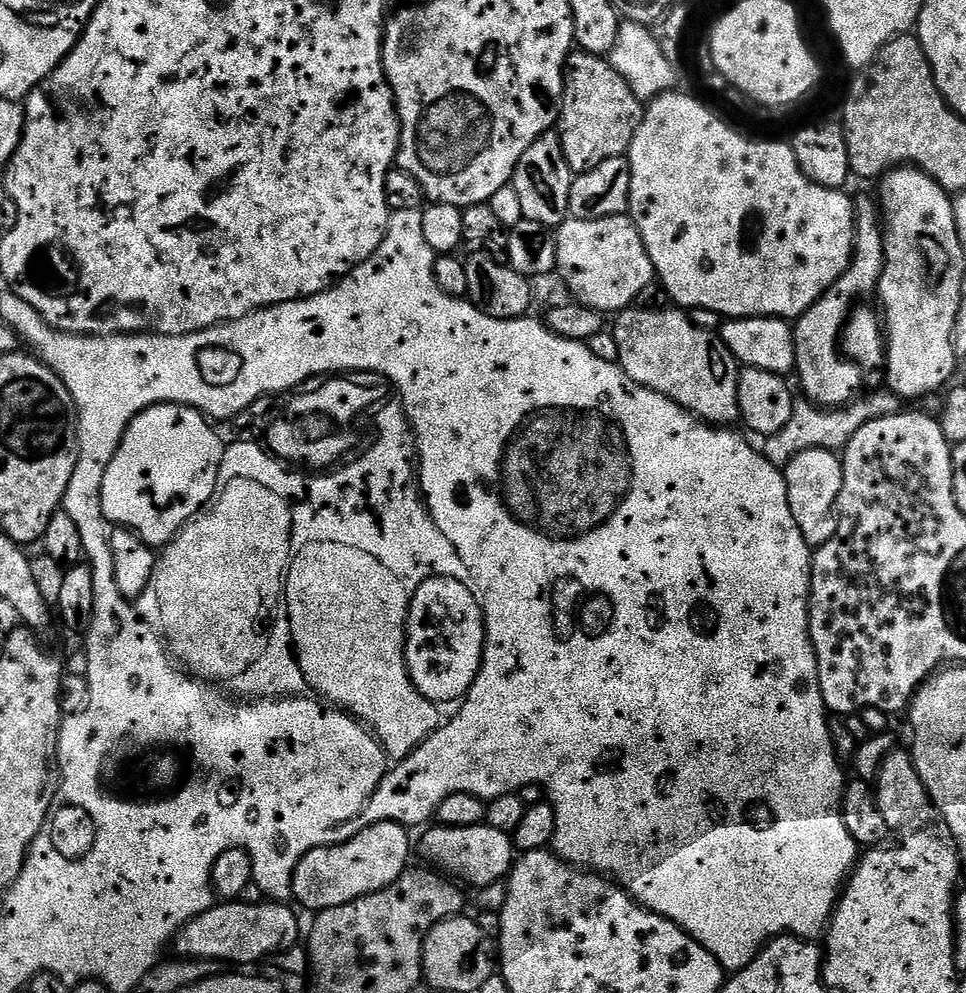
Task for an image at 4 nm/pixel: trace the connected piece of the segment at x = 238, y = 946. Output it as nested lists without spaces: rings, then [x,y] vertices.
[[[220,902],[208,908],[201,916],[196,916],[185,924],[174,937],[175,955],[185,960],[223,960],[225,965],[252,964],[267,961],[275,952],[284,952],[296,939],[301,939],[300,920],[288,909],[284,902],[265,902],[263,904],[246,904],[243,902]]]

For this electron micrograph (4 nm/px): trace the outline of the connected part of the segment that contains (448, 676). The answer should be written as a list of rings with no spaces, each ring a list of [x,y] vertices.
[[[429,576],[424,580],[413,596],[406,623],[406,650],[412,656],[412,672],[416,672],[416,682],[428,696],[436,699],[460,695],[468,682],[473,679],[473,672],[483,660],[484,655],[484,616],[479,597],[474,596],[469,585],[445,576]]]

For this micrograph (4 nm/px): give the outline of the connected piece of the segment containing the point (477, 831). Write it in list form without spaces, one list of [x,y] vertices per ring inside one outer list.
[[[487,824],[474,827],[446,827],[444,825],[435,827],[425,829],[426,832],[420,840],[418,838],[418,852],[421,852],[425,863],[441,873],[457,881],[462,880],[474,886],[487,888],[501,881],[511,871],[516,860],[516,851],[509,833]]]

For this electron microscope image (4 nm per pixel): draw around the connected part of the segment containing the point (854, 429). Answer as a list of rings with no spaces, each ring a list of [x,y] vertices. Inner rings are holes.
[[[881,390],[881,392],[874,393],[873,396],[866,397],[865,400],[862,399],[856,398],[843,407],[820,407],[807,398],[797,399],[792,405],[792,413],[786,421],[786,426],[782,426],[782,430],[778,430],[778,434],[769,436],[763,441],[764,457],[775,468],[783,470],[787,468],[790,461],[798,458],[798,454],[802,454],[806,450],[826,450],[839,453],[848,445],[848,440],[854,438],[854,434],[858,434],[858,430],[862,430],[862,426],[866,426],[866,422],[892,416],[902,408],[900,397],[887,390]]]

